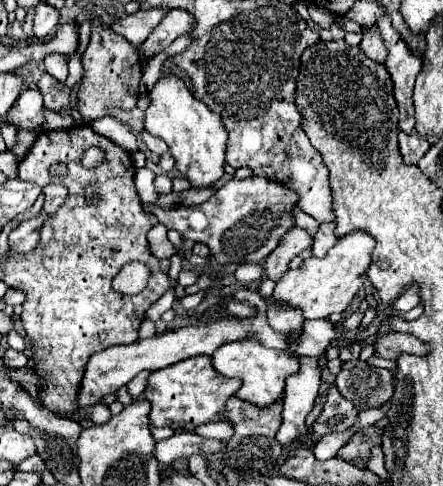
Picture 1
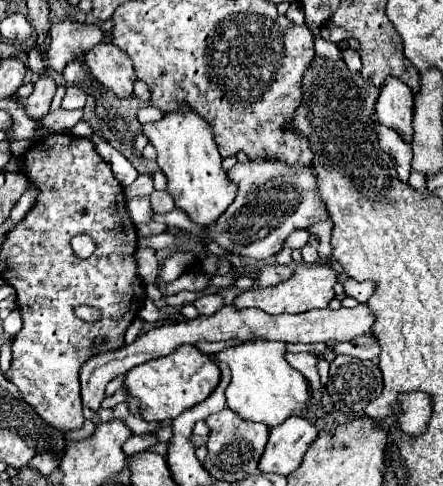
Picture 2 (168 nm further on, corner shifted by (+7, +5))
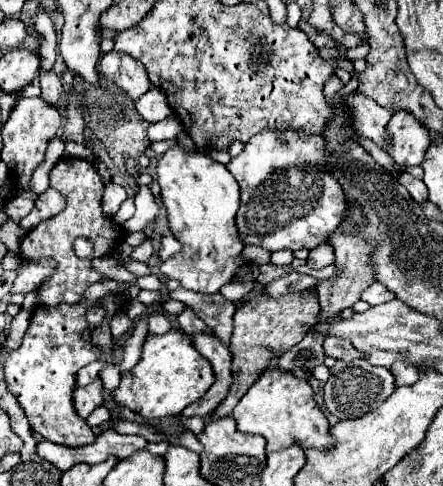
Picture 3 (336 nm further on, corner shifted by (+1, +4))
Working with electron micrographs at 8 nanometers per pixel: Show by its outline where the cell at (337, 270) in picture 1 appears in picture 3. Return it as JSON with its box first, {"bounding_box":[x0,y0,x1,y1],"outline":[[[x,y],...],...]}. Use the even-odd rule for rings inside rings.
{"bounding_box":[209,292,319,420],"outline":[[[255,292],[251,294],[249,302],[245,302],[241,308],[237,308],[233,316],[233,334],[229,350],[233,354],[233,384],[227,392],[227,398],[215,408],[209,420],[219,420],[231,414],[235,404],[241,400],[241,396],[249,390],[251,384],[259,380],[259,376],[271,366],[273,358],[281,356],[289,348],[293,348],[311,326],[315,326],[319,318],[319,302],[317,294],[289,294],[283,298],[271,298],[267,294]]]}

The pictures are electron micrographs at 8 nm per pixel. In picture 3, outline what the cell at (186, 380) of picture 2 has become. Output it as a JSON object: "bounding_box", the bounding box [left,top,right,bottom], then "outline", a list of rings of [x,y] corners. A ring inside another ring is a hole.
{"bounding_box":[111,328,215,420],"outline":[[[171,328],[167,334],[161,336],[147,334],[141,360],[135,368],[121,376],[121,384],[111,392],[111,396],[119,406],[141,414],[147,420],[165,418],[177,416],[185,406],[197,402],[209,390],[213,380],[215,378],[211,364],[195,350],[191,338],[185,332]]]}

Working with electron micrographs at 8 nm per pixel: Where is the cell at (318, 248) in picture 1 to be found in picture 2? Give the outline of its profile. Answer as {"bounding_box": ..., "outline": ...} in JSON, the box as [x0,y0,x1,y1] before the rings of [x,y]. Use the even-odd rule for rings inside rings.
{"bounding_box":[301,239,319,263],"outline":[[[309,239],[307,245],[301,249],[301,253],[303,253],[303,261],[305,261],[305,263],[317,263],[317,261],[319,261],[317,239]]]}

